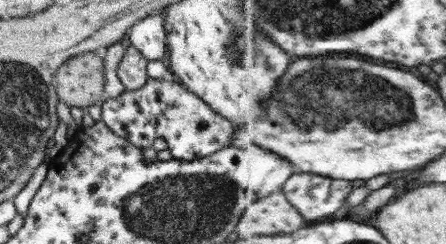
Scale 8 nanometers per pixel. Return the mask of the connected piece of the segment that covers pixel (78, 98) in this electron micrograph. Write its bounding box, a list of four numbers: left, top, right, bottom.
[53,51,104,108]

